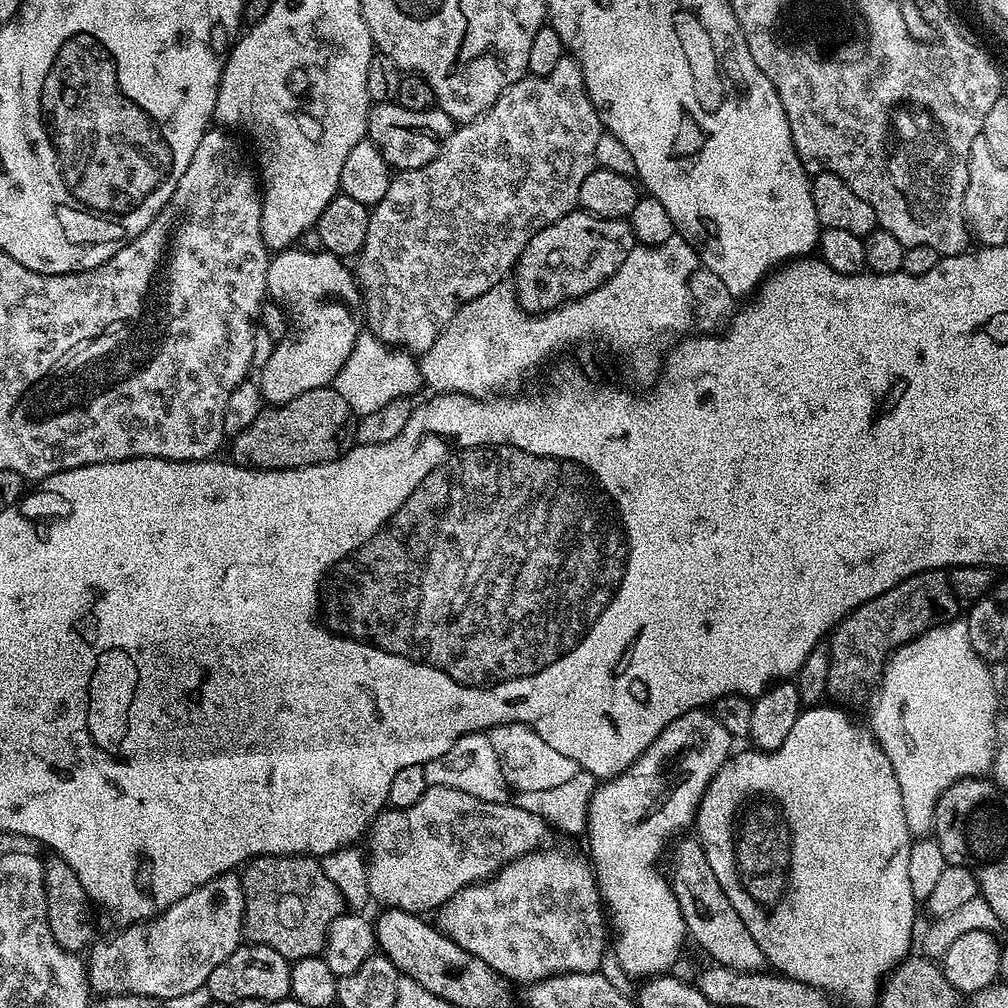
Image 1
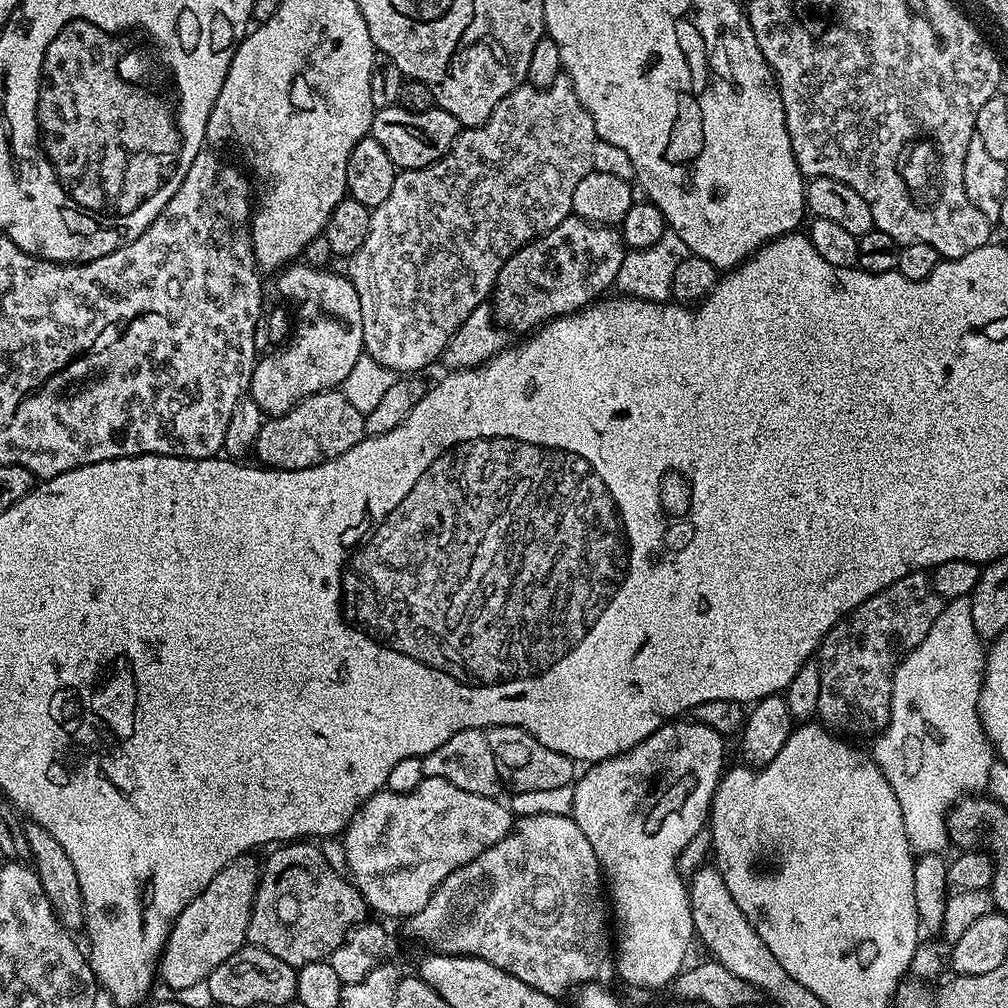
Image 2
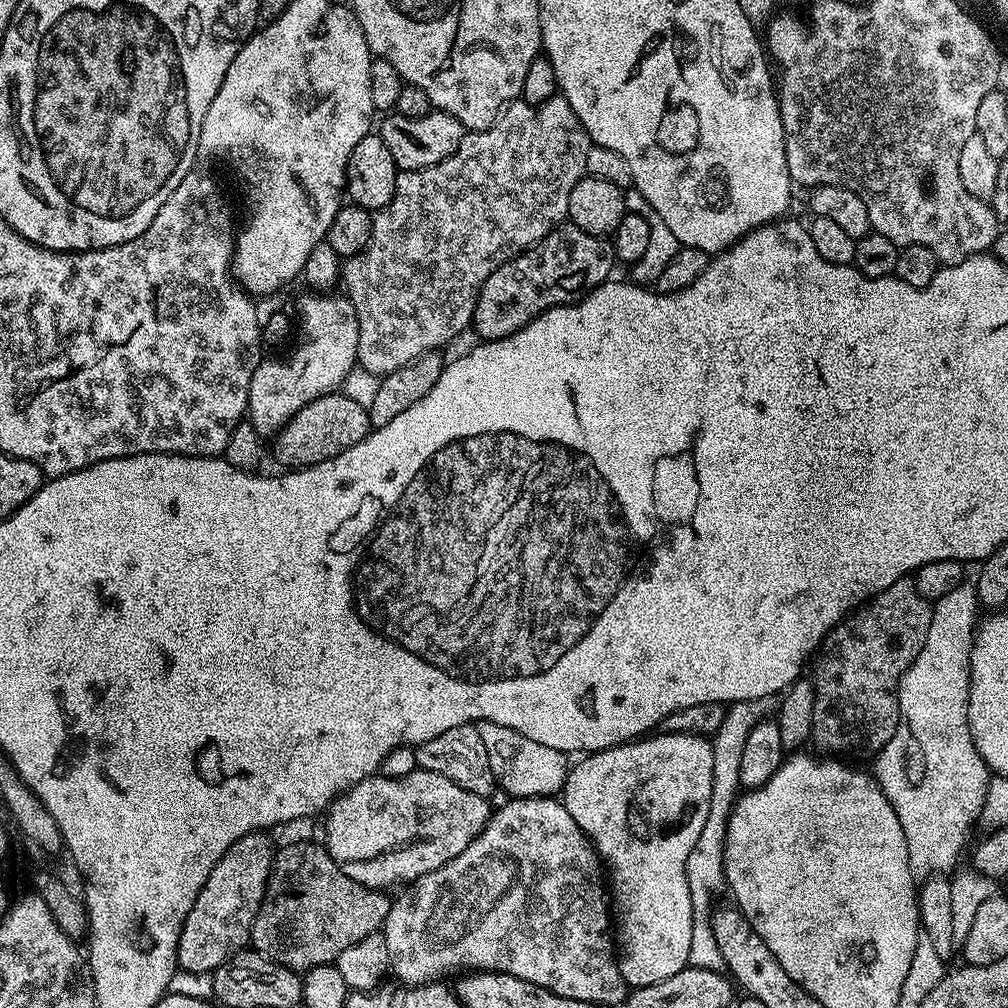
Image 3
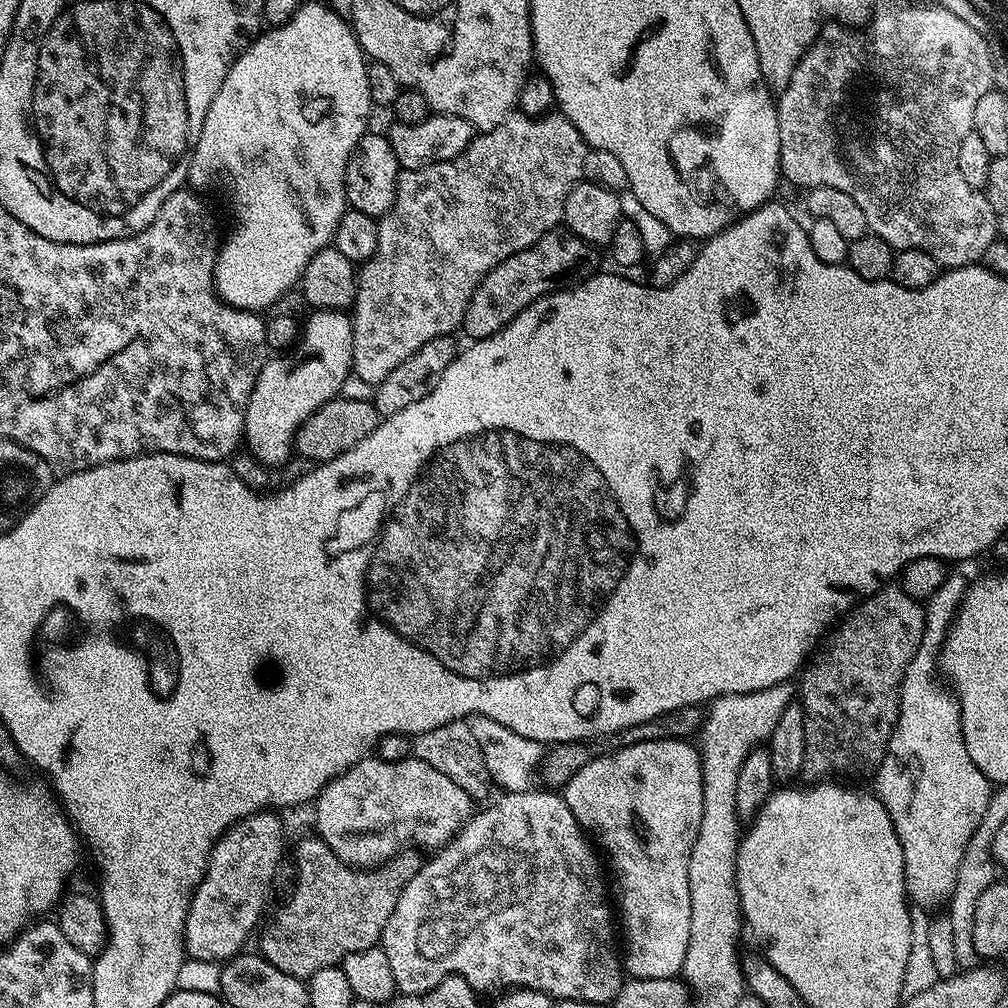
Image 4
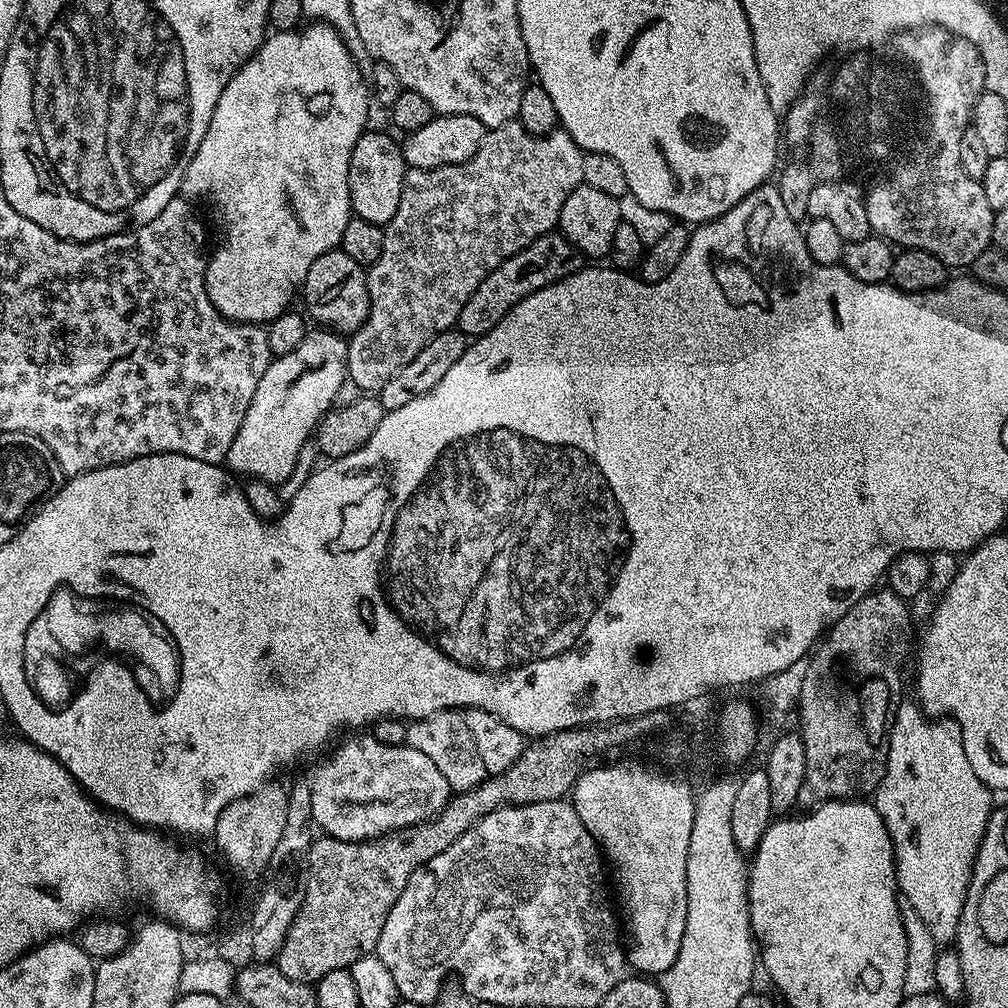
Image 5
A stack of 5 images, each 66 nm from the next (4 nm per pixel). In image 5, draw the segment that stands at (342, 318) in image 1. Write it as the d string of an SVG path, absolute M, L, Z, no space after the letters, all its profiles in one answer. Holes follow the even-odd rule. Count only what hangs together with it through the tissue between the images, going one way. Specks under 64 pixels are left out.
M331 330L309 331L308 336L302 338L298 347L290 350L290 354L275 357L266 374L262 374L254 390L254 398L250 398L246 418L242 418L242 426L238 426L238 434L234 434L234 442L230 442L227 467L237 477L261 480L275 486L284 484L286 478L294 474L294 466L298 462L298 454L302 446L313 439L316 425L327 412L333 411L338 386L342 386L347 375L348 340L341 333Z

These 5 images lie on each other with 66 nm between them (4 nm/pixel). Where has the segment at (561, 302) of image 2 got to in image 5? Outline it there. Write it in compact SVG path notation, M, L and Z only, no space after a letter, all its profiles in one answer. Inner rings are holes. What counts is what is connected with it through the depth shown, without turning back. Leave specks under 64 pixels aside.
M559 230L542 234L537 240L530 242L530 246L506 258L506 262L490 270L486 278L478 282L478 290L474 290L474 294L466 298L466 306L462 306L458 321L459 331L469 338L485 336L490 330L494 330L494 326L498 326L498 322L502 322L502 318L506 318L511 308L522 302L522 298L577 271L576 260L578 261L576 247Z

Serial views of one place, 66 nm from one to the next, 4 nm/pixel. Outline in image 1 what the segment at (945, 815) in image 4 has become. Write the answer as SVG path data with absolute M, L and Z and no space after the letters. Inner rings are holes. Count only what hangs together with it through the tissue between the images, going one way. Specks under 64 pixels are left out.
M948 618L937 623L922 633L917 640L911 640L908 644L897 648L884 666L884 675L880 677L878 695L875 697L876 709L872 712L870 731L886 754L886 758L890 758L890 766L894 766L894 778L898 778L898 790L902 794L902 814L906 814L906 826L912 831L913 837L924 838L933 831L932 819L938 798L950 786L954 786L954 782L980 778L992 771L992 759L998 747L996 739L998 715L996 716L996 684L992 681L992 672L988 668L991 668L989 661L982 659L974 650L974 646L970 646L970 630L967 619L964 618Z

